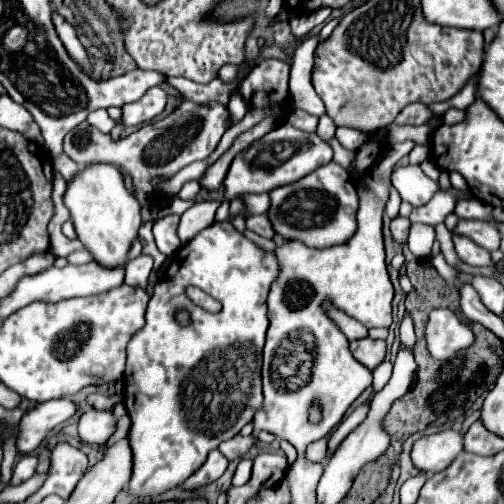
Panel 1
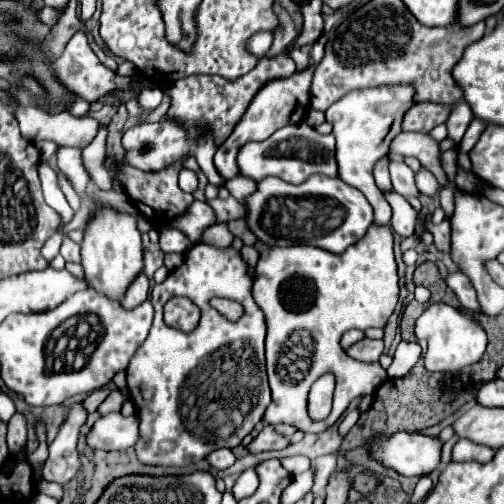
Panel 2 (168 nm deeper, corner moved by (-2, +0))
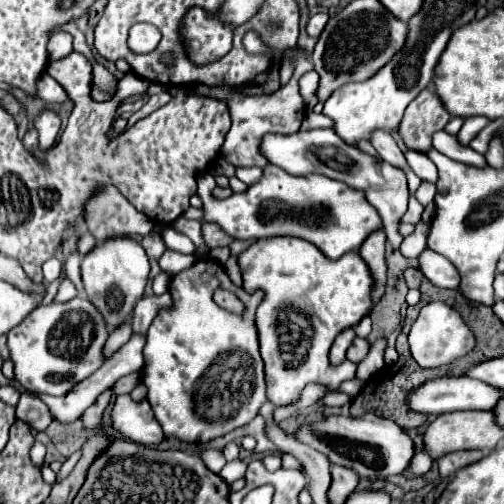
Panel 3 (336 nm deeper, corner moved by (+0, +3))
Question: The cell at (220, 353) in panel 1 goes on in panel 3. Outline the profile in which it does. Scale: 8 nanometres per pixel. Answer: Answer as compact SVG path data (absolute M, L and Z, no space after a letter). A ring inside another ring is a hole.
M205 257L177 273L169 283L169 293L173 307L159 309L147 331L141 383L147 387L147 401L167 439L207 443L255 419L267 401L257 341L259 333L255 327L255 311L263 295L245 293L245 289L229 279L219 261ZM219 287L235 291L247 305L247 313L235 315L213 303L213 291ZM197 341L199 349L195 347ZM235 409L237 413L231 415Z

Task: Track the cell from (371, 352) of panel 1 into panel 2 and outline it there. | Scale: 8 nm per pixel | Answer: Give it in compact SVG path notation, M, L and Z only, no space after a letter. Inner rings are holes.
M363 338L359 340L357 344L353 344L347 354L355 360L361 360L361 362L377 362L379 356L383 354L383 340L369 340L369 338Z

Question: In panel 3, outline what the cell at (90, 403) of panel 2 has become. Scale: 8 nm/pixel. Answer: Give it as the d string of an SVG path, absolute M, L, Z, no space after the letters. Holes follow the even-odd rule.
M137 371L137 373L131 373L131 375L125 375L125 377L121 377L121 379L111 387L111 391L113 391L115 395L131 393L133 387L139 383L139 379L141 379L141 373L139 373L139 371Z

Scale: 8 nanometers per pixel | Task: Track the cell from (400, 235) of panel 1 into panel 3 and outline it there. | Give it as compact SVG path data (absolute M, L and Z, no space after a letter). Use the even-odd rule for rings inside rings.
M311 129L311 131L297 131L297 133L289 133L289 135L273 135L267 133L261 139L259 145L259 153L271 163L277 165L281 169L285 169L289 175L309 175L309 173L321 173L327 175L331 179L343 181L353 189L361 189L365 191L369 203L379 211L381 219L383 219L383 227L387 233L387 241L399 249L403 235L399 233L399 225L401 225L401 217L407 211L407 201L409 201L409 191L407 191L407 181L405 175L401 173L401 169L391 167L389 163L377 163L373 157L369 157L367 153L345 145L333 129Z

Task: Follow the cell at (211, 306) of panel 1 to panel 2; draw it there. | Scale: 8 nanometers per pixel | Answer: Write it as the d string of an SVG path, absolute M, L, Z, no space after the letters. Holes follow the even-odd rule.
M213 298L211 306L217 312L221 312L227 320L233 320L233 322L243 316L243 306L239 302L233 302L233 300L227 300L227 298Z

